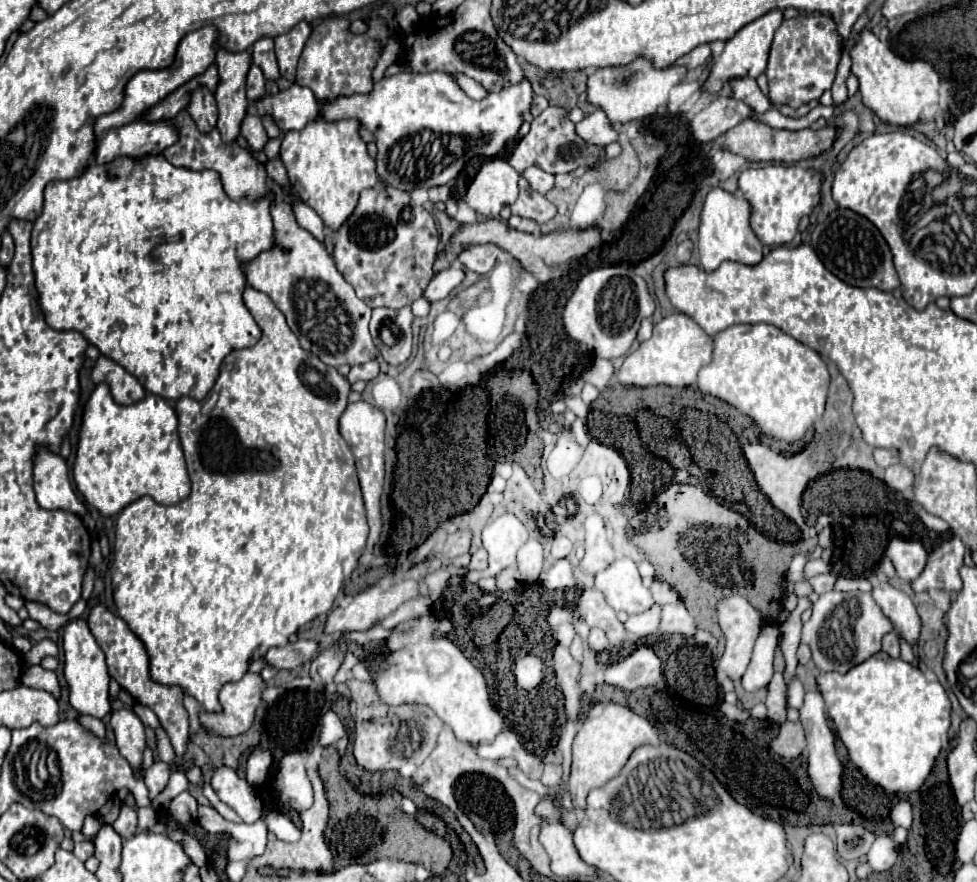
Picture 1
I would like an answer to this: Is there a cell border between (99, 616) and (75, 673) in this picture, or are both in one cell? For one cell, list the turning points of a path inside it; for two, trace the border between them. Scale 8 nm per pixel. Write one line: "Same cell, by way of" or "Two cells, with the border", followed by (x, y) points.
Two cells, with the border (85, 617), (92, 635), (96, 638), (102, 651), (104, 651), (111, 676)

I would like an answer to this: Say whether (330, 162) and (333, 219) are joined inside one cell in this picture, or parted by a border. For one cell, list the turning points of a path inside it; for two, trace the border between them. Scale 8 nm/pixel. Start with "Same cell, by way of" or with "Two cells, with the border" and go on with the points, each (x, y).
Same cell, by way of (323, 190)

